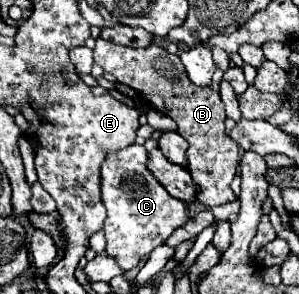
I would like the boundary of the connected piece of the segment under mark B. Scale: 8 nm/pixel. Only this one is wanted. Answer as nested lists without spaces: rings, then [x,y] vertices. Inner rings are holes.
[[[97,38],[97,46],[93,50],[93,60],[109,74],[115,76],[117,82],[131,86],[141,92],[147,102],[161,114],[173,118],[177,122],[177,132],[189,142],[187,160],[189,172],[195,180],[197,200],[207,206],[219,206],[225,202],[237,200],[231,190],[231,180],[237,172],[239,164],[239,146],[225,134],[225,112],[219,92],[211,86],[199,88],[187,80],[187,72],[179,60],[179,56],[169,54],[163,46],[151,44],[147,48],[125,48],[111,44],[103,38]]]

